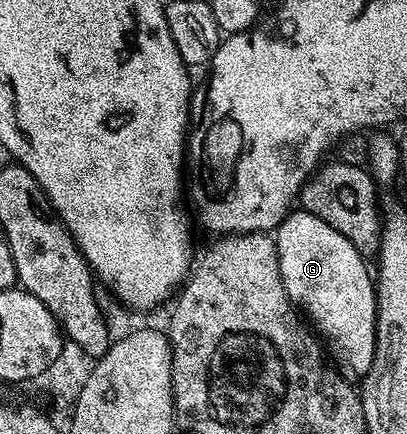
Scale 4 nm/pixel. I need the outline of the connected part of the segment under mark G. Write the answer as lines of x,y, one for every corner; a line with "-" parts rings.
302,208
292,209
291,213
285,216
283,223
275,227
273,237
285,292
291,297
296,307
306,315
310,325
317,331
318,337
325,343
326,353
339,375
352,384
358,383
369,372
375,355
377,282
372,271
371,274
367,271
368,259
348,238
341,236
337,228
329,228
325,220
313,216

